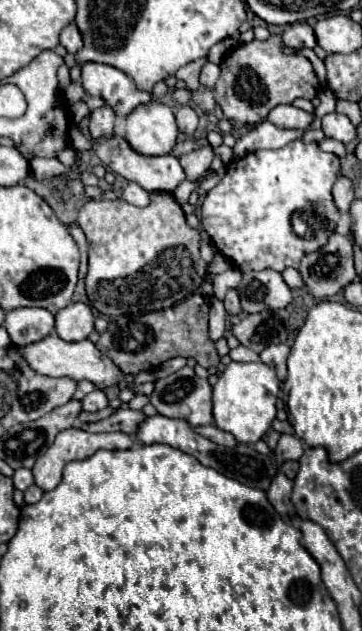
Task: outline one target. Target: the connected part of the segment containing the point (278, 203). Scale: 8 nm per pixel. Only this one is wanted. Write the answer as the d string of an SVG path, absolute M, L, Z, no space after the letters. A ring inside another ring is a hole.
M293 140L277 150L251 152L245 158L233 160L219 184L207 192L201 206L201 226L213 240L215 248L241 272L267 268L283 272L285 268L299 268L301 258L323 248L329 236L335 232L341 214L333 202L331 188L337 176L339 158L319 150L315 142L305 144L301 140Z

